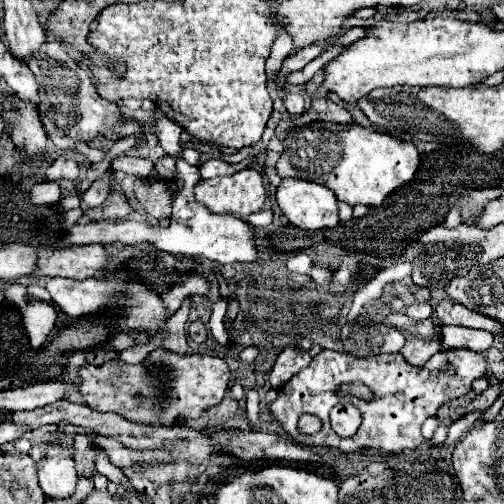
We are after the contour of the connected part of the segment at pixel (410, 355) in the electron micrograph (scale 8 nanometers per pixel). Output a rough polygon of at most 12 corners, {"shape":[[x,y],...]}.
{"shape":[[410,338],[402,356],[412,366],[422,366],[438,352],[440,338]]}

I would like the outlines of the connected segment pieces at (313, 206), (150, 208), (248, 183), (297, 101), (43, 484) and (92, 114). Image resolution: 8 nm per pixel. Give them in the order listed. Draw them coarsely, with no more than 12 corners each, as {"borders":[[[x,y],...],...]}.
{"borders":[[[282,180],[276,204],[302,230],[340,222],[336,194]],[[136,180],[136,200],[154,218],[170,218],[170,184]],[[256,170],[200,180],[196,196],[212,212],[236,218],[266,200]],[[300,94],[282,96],[282,104],[292,116],[304,112],[304,98]],[[58,440],[37,466],[50,498],[68,498],[78,481],[73,455]],[[58,40],[28,60],[40,120],[60,148],[120,124]]]}

